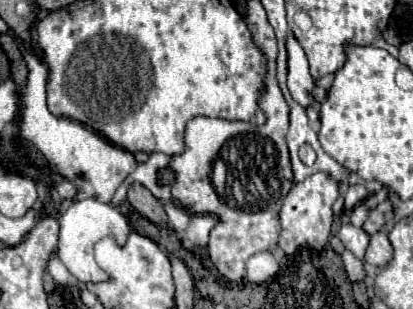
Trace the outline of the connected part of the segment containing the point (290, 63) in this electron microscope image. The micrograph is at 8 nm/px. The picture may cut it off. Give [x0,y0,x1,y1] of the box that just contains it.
[287,34,313,108]

